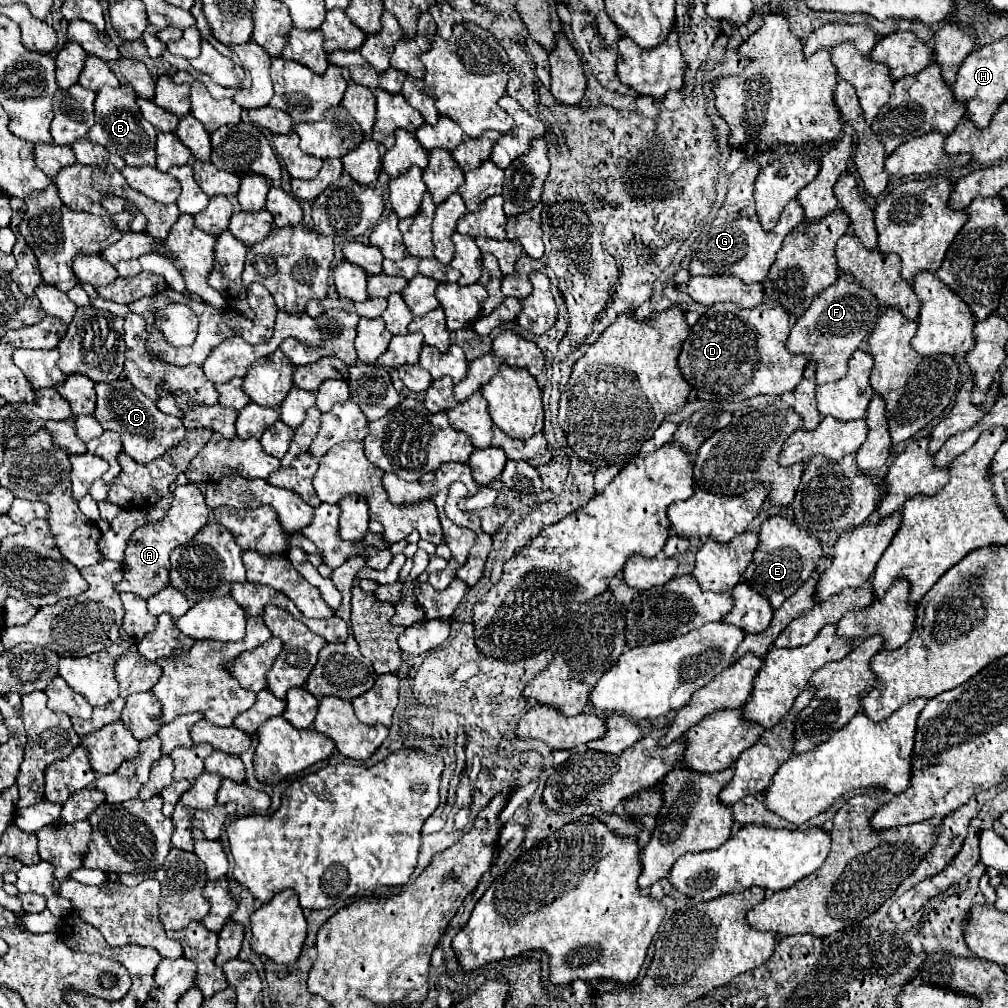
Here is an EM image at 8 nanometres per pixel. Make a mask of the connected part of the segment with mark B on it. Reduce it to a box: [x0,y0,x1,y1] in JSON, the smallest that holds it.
[88,87,156,167]

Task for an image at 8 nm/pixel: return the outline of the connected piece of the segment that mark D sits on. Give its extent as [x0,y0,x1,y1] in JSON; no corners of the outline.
[678,301,808,403]

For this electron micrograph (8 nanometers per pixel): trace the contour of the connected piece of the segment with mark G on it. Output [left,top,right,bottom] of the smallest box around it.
[690,199,804,283]

